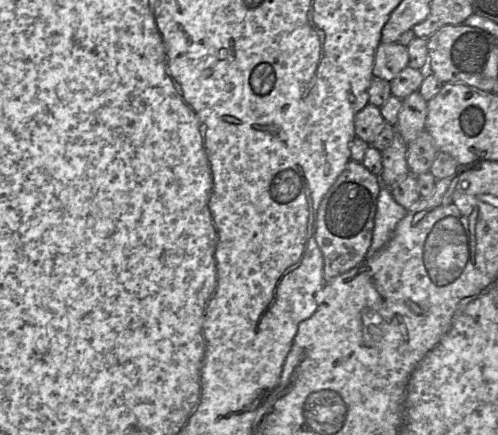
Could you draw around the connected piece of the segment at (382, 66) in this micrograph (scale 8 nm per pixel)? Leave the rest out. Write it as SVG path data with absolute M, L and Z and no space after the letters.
M380 43L376 49L373 65L373 76L392 81L408 66L407 47L399 43Z

